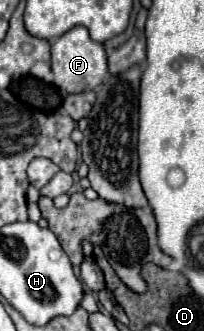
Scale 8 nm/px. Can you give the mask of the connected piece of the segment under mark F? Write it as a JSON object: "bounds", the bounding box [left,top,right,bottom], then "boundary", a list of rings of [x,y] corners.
{"bounds":[51,27,107,93],"boundary":[[[73,27],[51,45],[51,69],[55,75],[55,85],[65,93],[83,93],[95,89],[107,73],[107,57],[101,43],[89,37],[85,27]]]}

